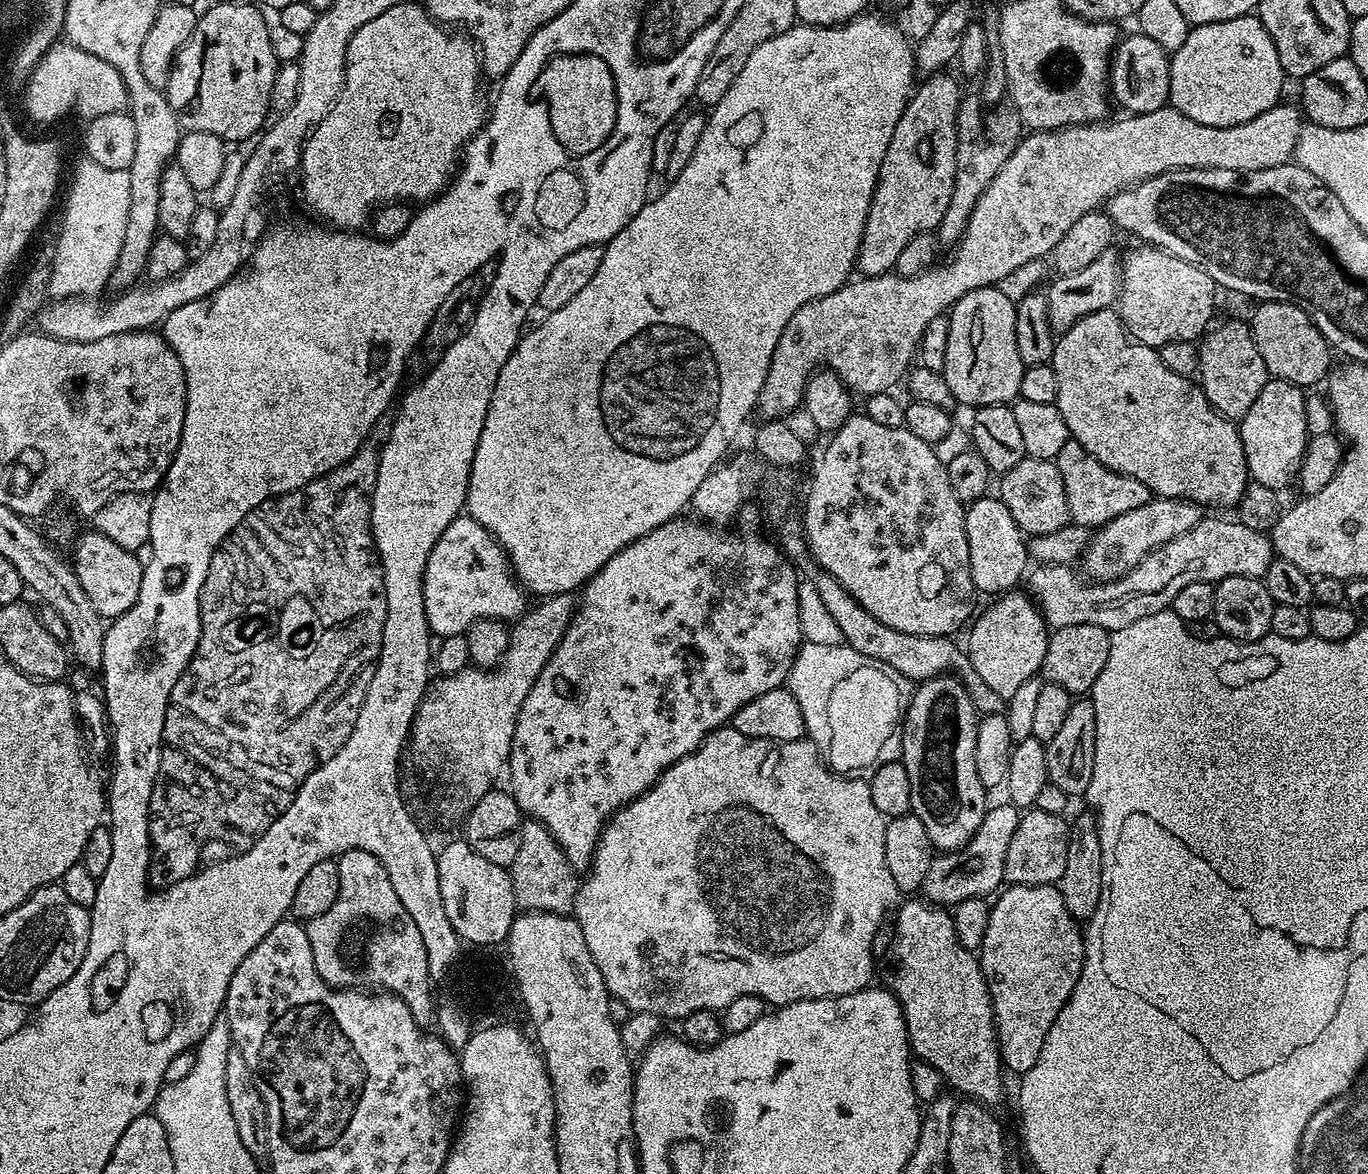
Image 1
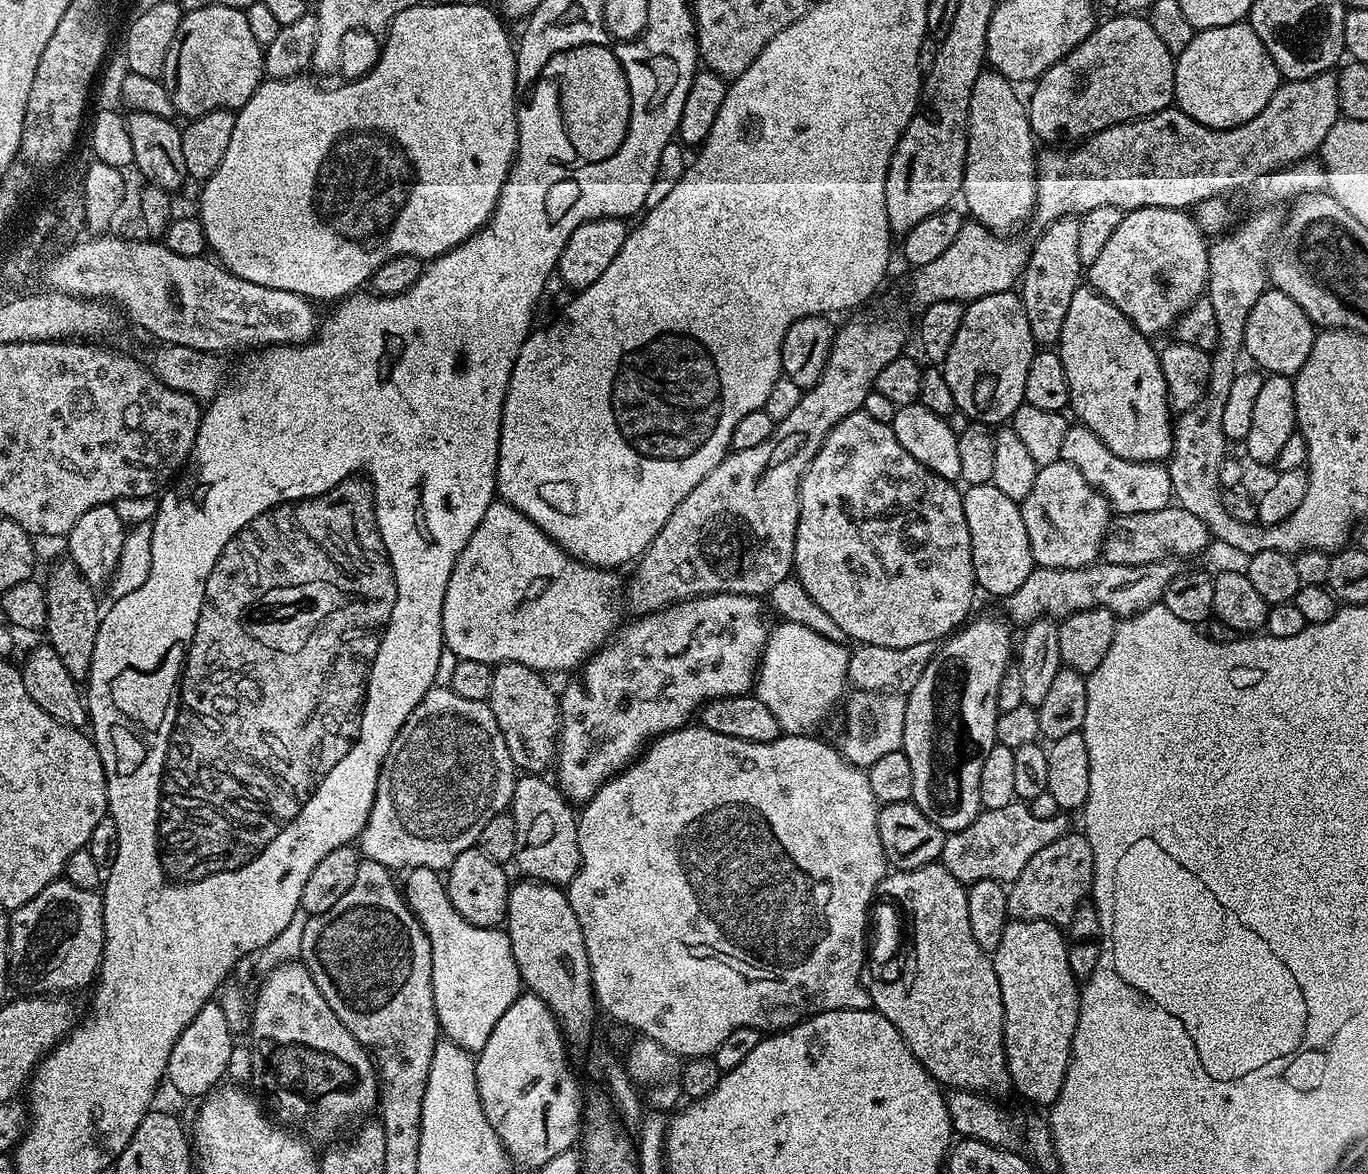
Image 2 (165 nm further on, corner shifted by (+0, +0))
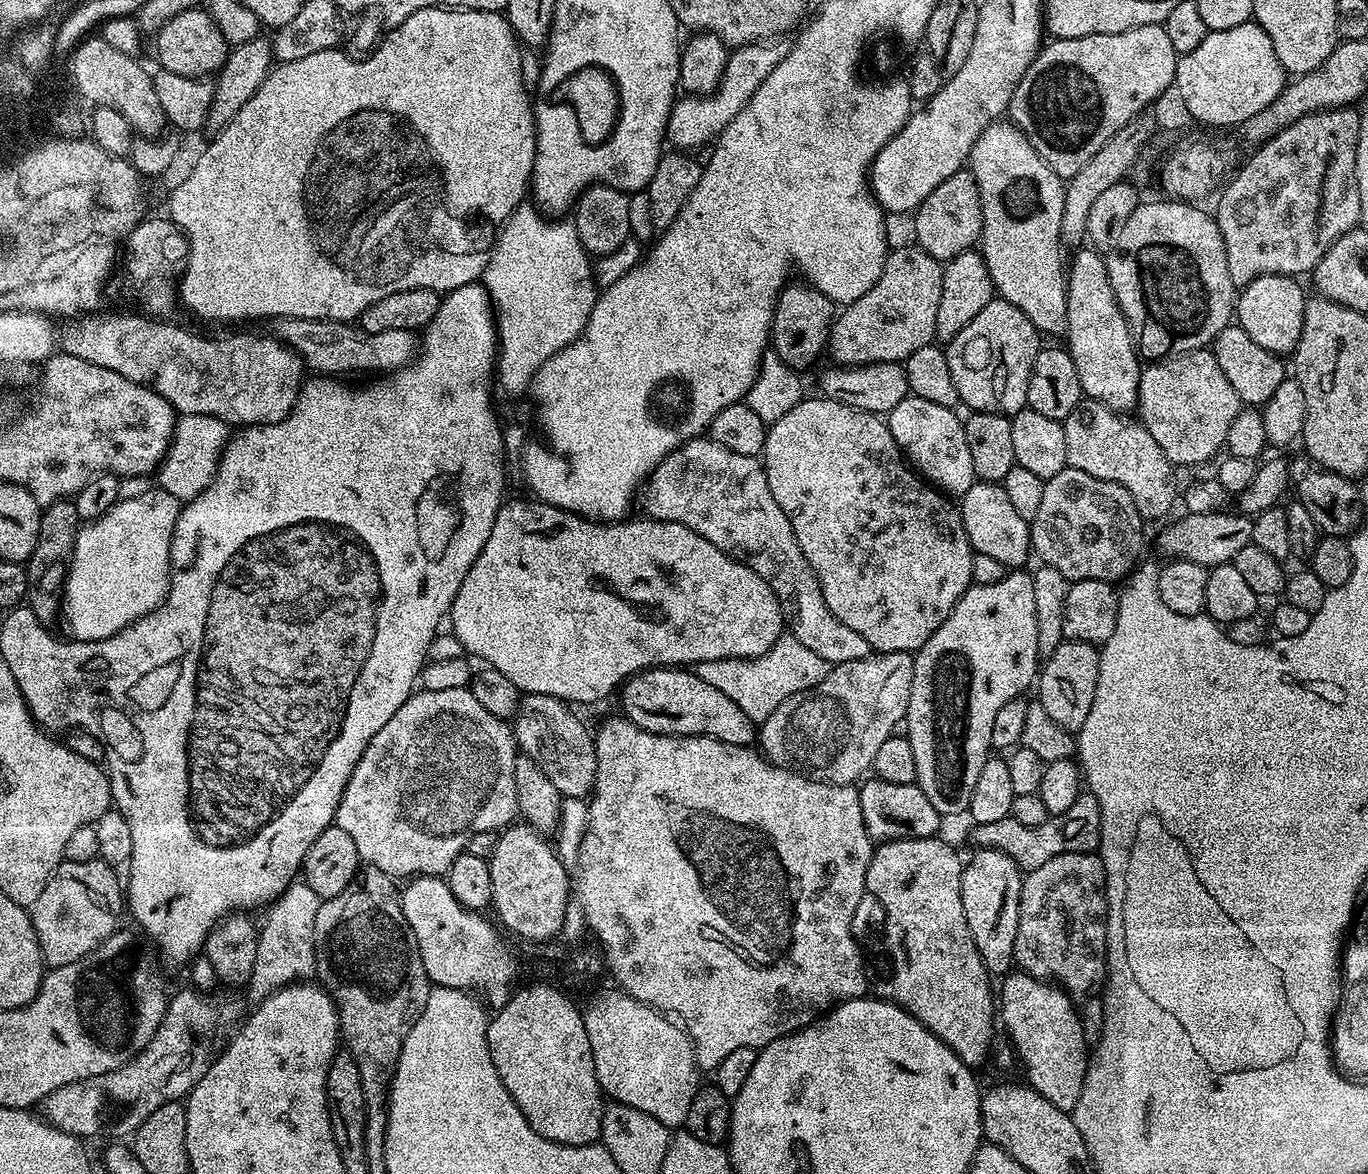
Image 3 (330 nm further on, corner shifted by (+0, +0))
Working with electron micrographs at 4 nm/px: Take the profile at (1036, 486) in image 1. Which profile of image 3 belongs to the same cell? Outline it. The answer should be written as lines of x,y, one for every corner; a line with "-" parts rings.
1067,467
1044,481
1041,507
1030,527
1032,552
1040,555
1047,567
1058,570
1058,574
1068,581
1120,582
1141,559
1146,521
1138,514
1134,498
1130,498
1118,482
1106,482

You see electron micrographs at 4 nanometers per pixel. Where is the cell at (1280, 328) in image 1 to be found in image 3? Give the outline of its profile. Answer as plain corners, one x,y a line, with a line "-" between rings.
1259,276
1239,289
1238,299
1234,304
1234,316
1240,328
1275,356
1284,358
1292,354
1302,336
1303,312
1306,293
1301,281
1294,276

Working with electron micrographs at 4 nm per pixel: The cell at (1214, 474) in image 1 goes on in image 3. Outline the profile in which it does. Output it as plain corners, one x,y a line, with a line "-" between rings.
1091,246
1073,251
1066,268
1068,302
1066,347
1078,370
1080,391
1089,400
1102,402
1110,410
1131,413
1138,400
1141,361
1126,318
1110,286
1107,259

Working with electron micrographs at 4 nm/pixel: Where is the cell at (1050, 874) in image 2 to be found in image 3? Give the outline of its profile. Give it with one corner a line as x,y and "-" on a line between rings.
1071,852
1070,854
1058,854
1038,866
1033,872
1027,873
1022,879
1022,890
1020,891
1020,905
1018,906
1018,934
1014,938
1014,954
1012,955
1015,967
1035,980
1051,982
1064,989
1069,997
1087,997
1095,993
1105,983
1108,974
1108,887
1104,877
1104,862
1096,852

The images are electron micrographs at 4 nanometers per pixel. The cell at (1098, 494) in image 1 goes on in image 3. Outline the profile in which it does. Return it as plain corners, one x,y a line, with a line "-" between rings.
1087,398
1081,399
1080,405
1064,419
1063,426
1066,430
1066,458
1068,459
1068,467
1074,470
1082,470
1086,474
1090,474
1094,478
1102,478
1106,482
1118,482
1118,486
1122,486
1130,494
1130,498
1134,498
1134,506
1138,510
1138,514
1144,517
1145,521
1152,522
1159,516
1164,516
1172,508
1172,503
1177,503
1178,500
1178,488
1176,492
1176,480
1172,477
1174,472
1174,465
1166,458
1166,454
1162,454
1162,446
1158,446
1158,442
1154,442
1154,438
1150,435
1150,430
1146,430
1144,425
1137,422
1135,419
1129,418
1127,415
1115,412
1106,407
1102,402
1097,400
1089,400

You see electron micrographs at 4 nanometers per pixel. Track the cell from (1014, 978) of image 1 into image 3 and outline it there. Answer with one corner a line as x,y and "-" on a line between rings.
1013,971
1003,977
1002,983
1004,985
998,988
998,1020
1004,1023
1012,1039
1015,1059
1024,1067
1023,1079
1029,1088
1042,1094
1046,1102
1071,1113
1082,1094
1090,1059
1079,1011
1072,1009
1073,1001
1063,988
1035,980
1025,972

